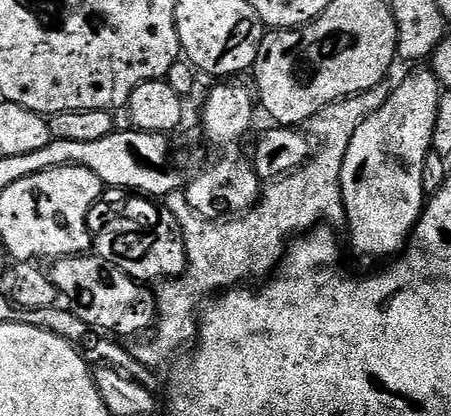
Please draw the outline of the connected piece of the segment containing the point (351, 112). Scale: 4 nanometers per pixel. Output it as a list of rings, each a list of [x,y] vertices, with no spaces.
[[[386,81],[375,85],[375,89],[367,89],[358,95],[341,99],[338,103],[327,105],[322,111],[315,113],[315,117],[311,117],[307,124],[308,138],[315,144],[315,150],[310,154],[307,162],[298,171],[292,171],[285,178],[270,182],[264,188],[261,198],[257,200],[257,206],[248,208],[242,219],[233,219],[234,217],[226,219],[200,218],[197,211],[191,209],[184,190],[181,189],[164,196],[164,210],[168,214],[174,215],[177,218],[177,224],[181,227],[183,241],[187,249],[187,261],[183,274],[175,279],[162,282],[158,286],[160,288],[157,291],[154,290],[154,305],[157,308],[154,330],[156,333],[152,338],[149,338],[151,337],[149,335],[143,335],[128,344],[129,352],[135,361],[139,361],[141,365],[147,365],[153,370],[163,371],[163,368],[170,363],[175,349],[187,344],[190,346],[196,340],[199,326],[196,319],[198,309],[214,292],[236,288],[244,284],[241,283],[244,279],[262,278],[261,280],[264,280],[266,277],[272,276],[287,250],[287,244],[294,237],[311,231],[321,224],[338,225],[337,223],[344,224],[346,222],[345,202],[341,192],[341,174],[343,173],[343,157],[347,157],[347,145],[351,145],[351,137],[355,137],[355,129],[359,129],[362,121],[371,117],[371,113],[383,109],[393,88],[394,84]]]

